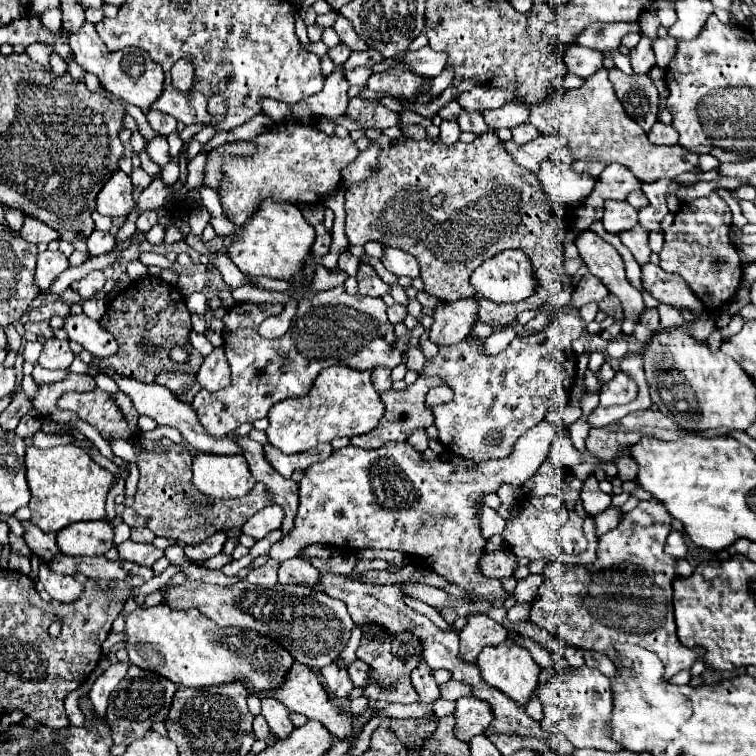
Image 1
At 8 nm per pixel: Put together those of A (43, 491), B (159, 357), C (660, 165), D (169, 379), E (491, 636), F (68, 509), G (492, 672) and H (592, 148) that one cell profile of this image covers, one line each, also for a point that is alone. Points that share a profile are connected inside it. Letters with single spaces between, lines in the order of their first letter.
A F
B
C H
D
E
G

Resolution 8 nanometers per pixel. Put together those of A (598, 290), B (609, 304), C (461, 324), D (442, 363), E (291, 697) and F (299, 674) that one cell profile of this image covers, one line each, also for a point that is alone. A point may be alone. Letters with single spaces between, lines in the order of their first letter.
A
B
C
D
E F

